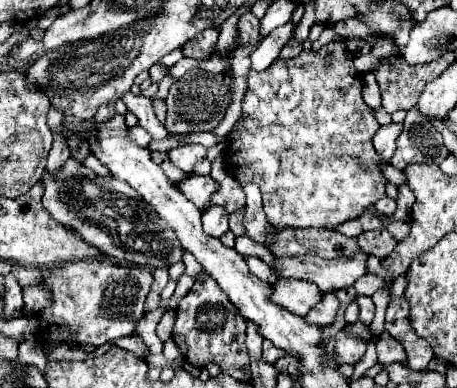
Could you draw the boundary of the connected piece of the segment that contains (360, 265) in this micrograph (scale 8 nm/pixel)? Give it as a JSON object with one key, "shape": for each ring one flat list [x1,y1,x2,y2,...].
{"shape":[[362,250,350,258,322,260,318,256,296,256,296,258,278,258,276,272,284,277,293,277,314,282,320,292,332,292,338,288,348,288,356,278,366,274,368,254]]}

